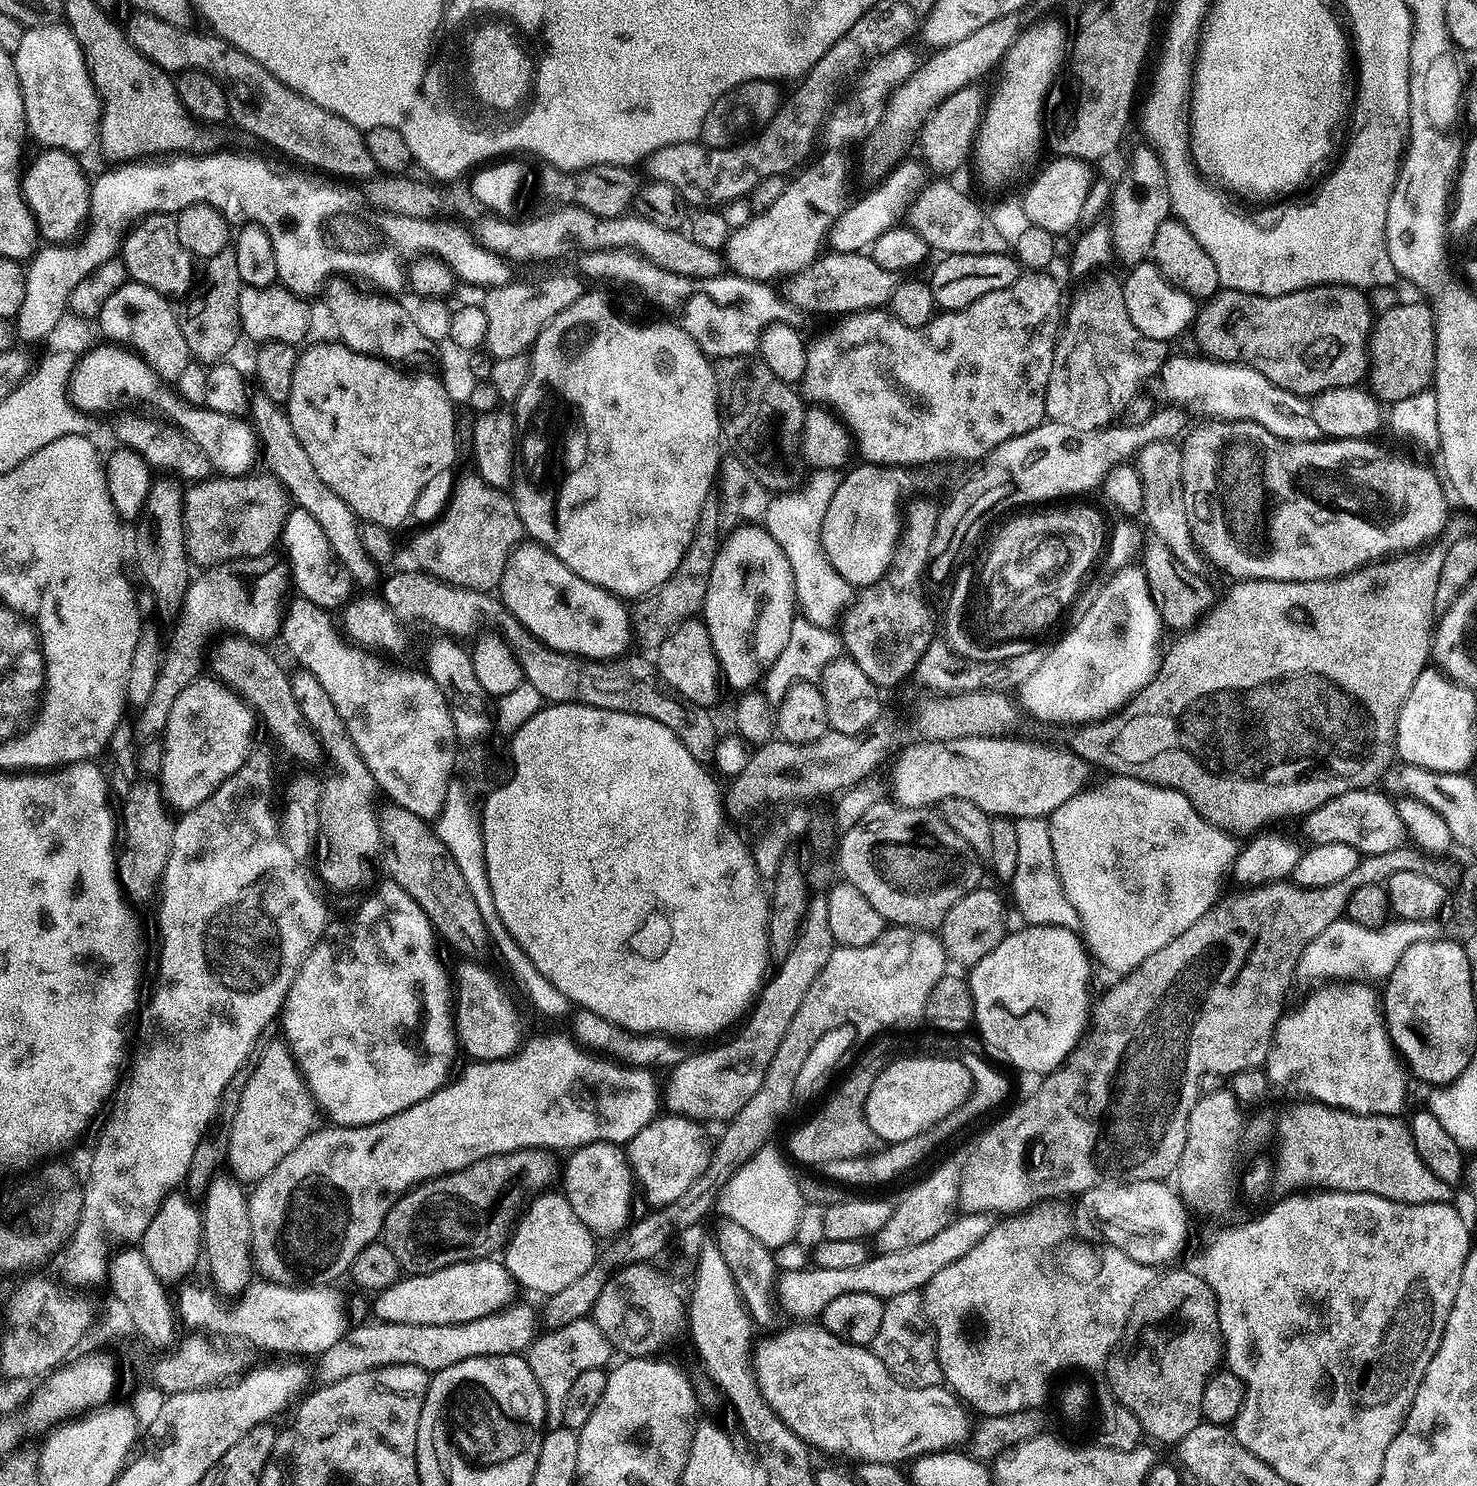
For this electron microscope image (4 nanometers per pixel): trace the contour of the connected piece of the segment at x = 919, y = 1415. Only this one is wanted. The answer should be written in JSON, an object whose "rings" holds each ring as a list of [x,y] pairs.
{"rings":[[[800,1322],[786,1336],[758,1344],[758,1375],[762,1394],[782,1422],[813,1449],[841,1452],[855,1462],[895,1464],[911,1462],[931,1452],[961,1447],[974,1432],[965,1401],[947,1387],[914,1388],[890,1374],[871,1347],[851,1344],[816,1322]]]}

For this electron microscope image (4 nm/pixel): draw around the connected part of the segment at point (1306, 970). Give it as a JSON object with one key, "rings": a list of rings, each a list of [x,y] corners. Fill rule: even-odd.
{"rings":[[[1341,918],[1330,922],[1306,950],[1302,950],[1302,958],[1296,967],[1297,977],[1309,976],[1312,980],[1346,980],[1342,982],[1372,982],[1368,980],[1387,981],[1394,966],[1398,966],[1398,958],[1414,946],[1414,942],[1429,939],[1429,921],[1389,919],[1379,928],[1358,926],[1358,922]]]}

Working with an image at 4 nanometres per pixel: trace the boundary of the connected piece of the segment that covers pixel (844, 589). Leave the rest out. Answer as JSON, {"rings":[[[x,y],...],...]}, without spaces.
{"rings":[[[823,468],[813,471],[805,486],[775,495],[768,502],[762,524],[774,542],[782,546],[784,559],[792,564],[792,590],[799,611],[807,620],[814,622],[814,626],[835,629],[853,603],[854,589],[830,566],[820,546],[822,518],[826,518],[826,506],[830,506],[830,498],[834,498],[834,490],[838,490],[841,481],[839,475],[835,476],[830,469]]]}

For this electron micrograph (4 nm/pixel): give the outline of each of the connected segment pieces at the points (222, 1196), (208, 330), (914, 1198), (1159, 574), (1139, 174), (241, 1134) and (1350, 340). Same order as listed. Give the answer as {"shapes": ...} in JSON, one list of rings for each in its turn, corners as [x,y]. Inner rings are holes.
{"shapes":[[[[217,1174],[213,1176],[208,1187],[203,1189],[202,1219],[204,1221],[204,1238],[202,1252],[208,1256],[208,1268],[214,1276],[215,1289],[239,1295],[254,1279],[254,1257],[252,1255],[252,1227],[248,1209],[249,1193],[245,1185],[235,1175]]],[[[235,247],[223,248],[218,254],[203,261],[204,277],[191,289],[188,305],[180,316],[180,329],[186,338],[191,359],[205,366],[223,361],[232,352],[232,347],[242,340],[238,298],[242,287],[238,278],[238,258]]],[[[948,1160],[940,1164],[921,1184],[916,1184],[904,1197],[900,1204],[895,1205],[890,1222],[882,1226],[882,1230],[875,1235],[875,1241],[885,1252],[906,1250],[906,1246],[918,1246],[918,1242],[926,1242],[926,1238],[934,1238],[938,1230],[942,1230],[953,1219],[960,1199],[960,1180],[962,1164],[956,1160]]],[[[1152,538],[1149,541],[1142,548],[1142,567],[1156,612],[1165,629],[1173,628],[1176,634],[1184,634],[1195,629],[1212,611],[1212,588],[1203,580],[1205,577],[1201,573],[1186,570],[1186,566],[1182,566],[1182,562],[1178,562],[1174,554],[1166,550],[1161,540]]],[[[1144,143],[1133,150],[1124,177],[1115,181],[1110,201],[1110,210],[1116,214],[1116,221],[1110,224],[1114,252],[1127,266],[1143,264],[1151,257],[1154,234],[1158,234],[1158,226],[1169,219],[1172,210],[1170,186],[1166,182],[1166,168],[1162,166],[1159,151],[1151,143]]],[[[283,1039],[280,1040],[265,1046],[260,1060],[257,1059],[254,1063],[254,1074],[250,1074],[246,1086],[240,1092],[239,1100],[234,1104],[236,1113],[232,1116],[232,1133],[229,1134],[228,1140],[226,1139],[226,1160],[227,1163],[232,1163],[231,1171],[244,1182],[266,1178],[272,1173],[274,1166],[278,1166],[278,1162],[282,1162],[282,1158],[286,1158],[290,1150],[297,1148],[318,1124],[318,1105],[309,1091],[301,1065],[292,1048]]],[[[1319,284],[1313,288],[1294,290],[1281,296],[1259,296],[1258,294],[1239,292],[1238,290],[1226,288],[1203,301],[1202,307],[1196,313],[1194,333],[1196,332],[1196,340],[1200,343],[1201,349],[1199,348],[1199,351],[1205,357],[1220,360],[1223,364],[1245,364],[1248,368],[1258,370],[1258,374],[1262,374],[1271,384],[1287,392],[1289,397],[1308,396],[1307,398],[1315,398],[1321,392],[1331,388],[1355,388],[1367,377],[1370,371],[1368,340],[1372,337],[1374,311],[1372,312],[1371,302],[1364,296],[1367,295],[1361,289],[1351,288],[1345,284]]]]}

